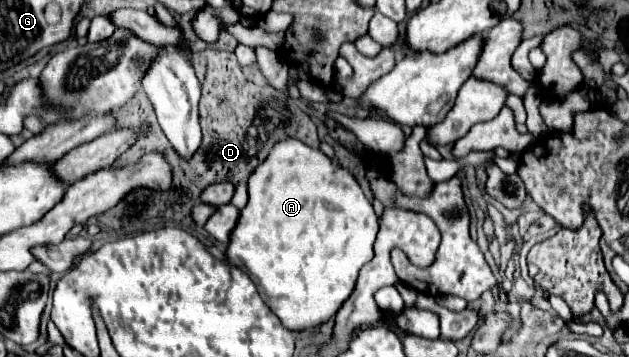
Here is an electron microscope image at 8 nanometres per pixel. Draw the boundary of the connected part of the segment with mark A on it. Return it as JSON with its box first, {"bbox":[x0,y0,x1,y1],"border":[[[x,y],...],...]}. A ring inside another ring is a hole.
{"bbox":[226,139,378,331],"border":[[[284,139],[278,145],[274,145],[274,149],[268,153],[268,157],[250,175],[250,179],[248,179],[248,195],[250,195],[248,205],[242,209],[242,217],[238,219],[238,225],[234,227],[234,233],[230,235],[230,245],[226,249],[226,261],[232,263],[232,265],[238,265],[240,269],[244,269],[250,275],[261,298],[274,311],[274,315],[278,315],[278,319],[282,321],[282,325],[288,327],[290,331],[316,327],[316,325],[328,321],[330,317],[334,317],[336,311],[340,309],[340,305],[354,291],[360,267],[372,259],[372,255],[374,255],[372,245],[374,245],[376,235],[378,235],[376,213],[372,209],[372,203],[366,199],[366,195],[364,195],[360,183],[356,181],[356,177],[348,169],[344,169],[342,165],[338,165],[330,157],[326,157],[320,149],[312,149],[312,147],[304,145],[298,139]]]}

